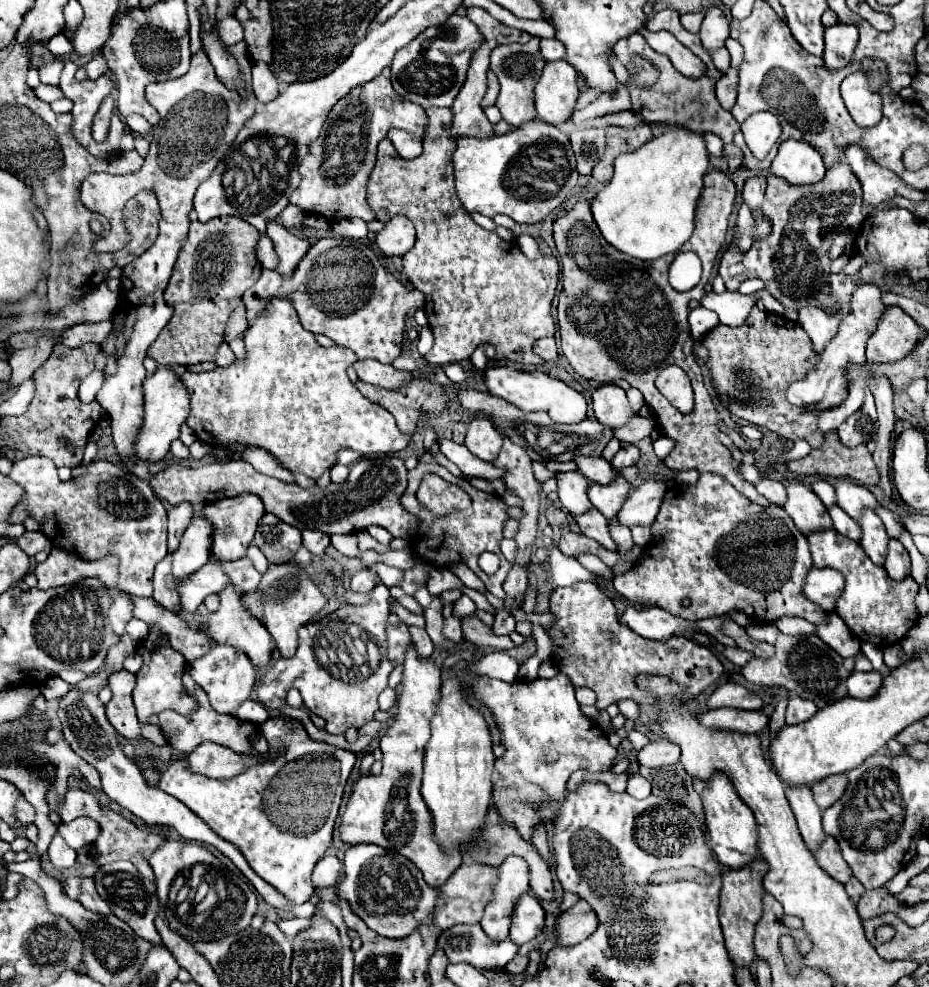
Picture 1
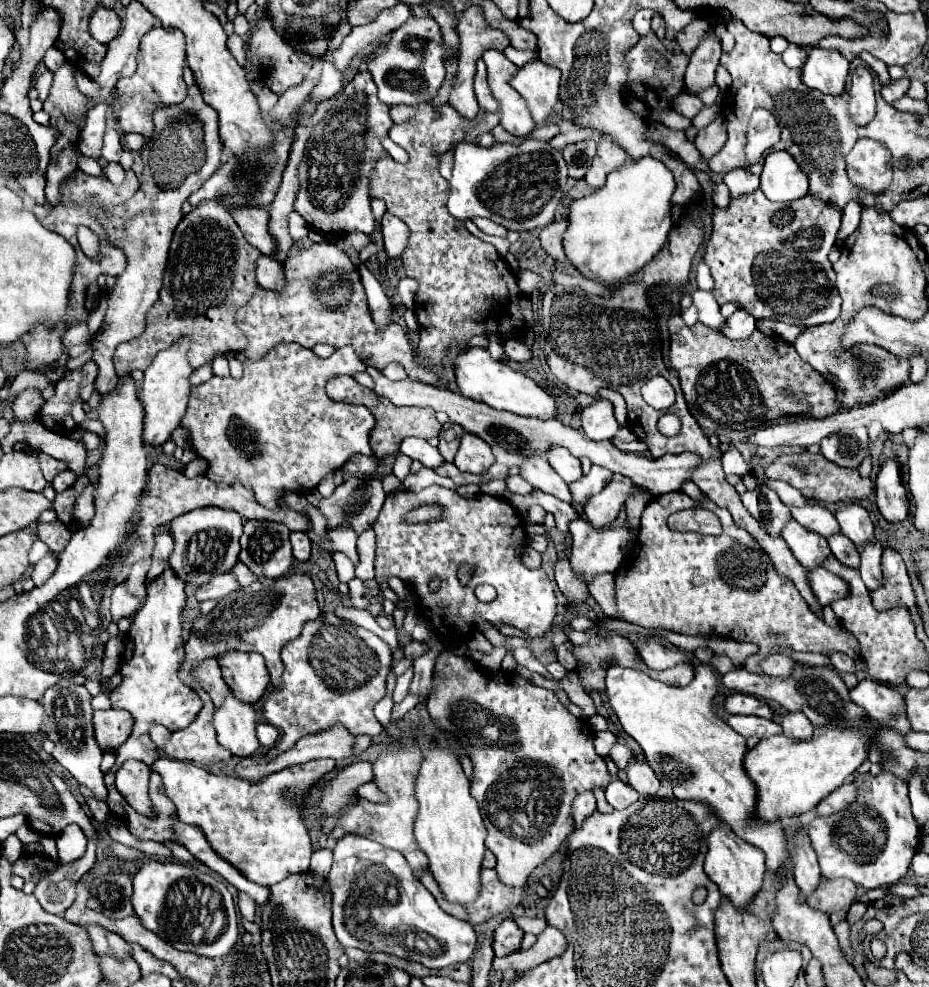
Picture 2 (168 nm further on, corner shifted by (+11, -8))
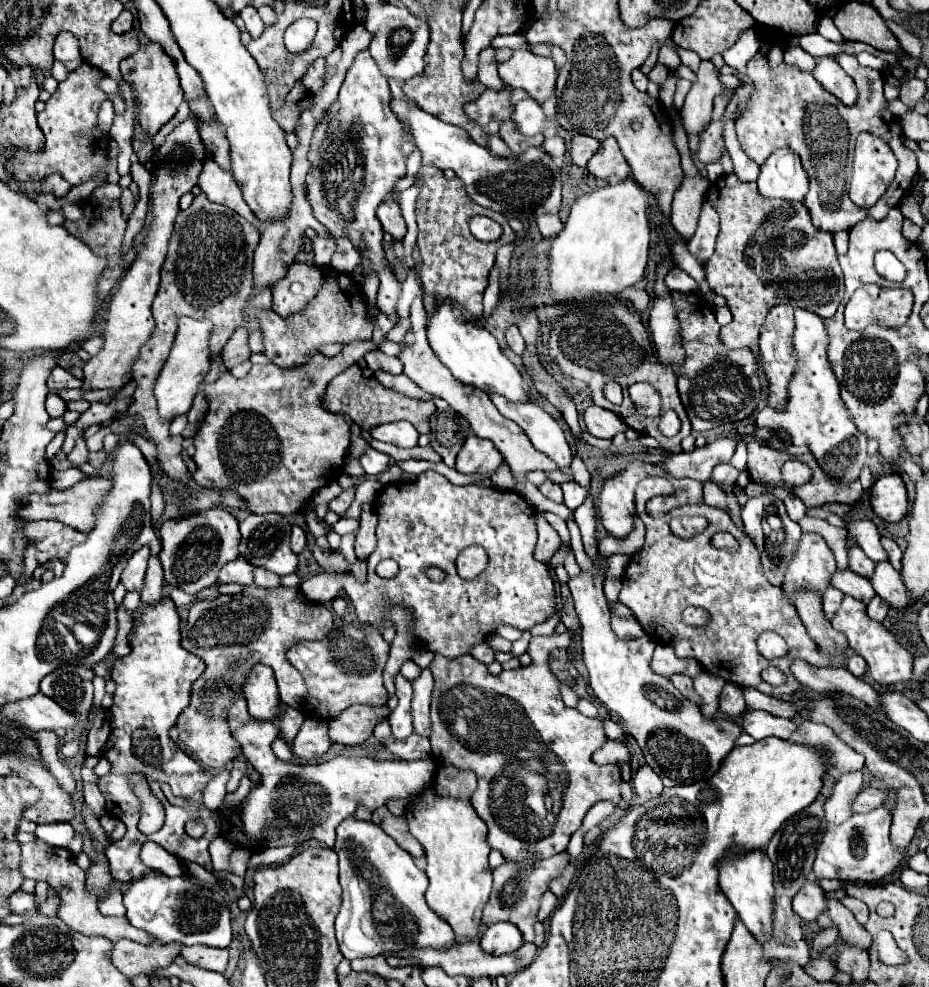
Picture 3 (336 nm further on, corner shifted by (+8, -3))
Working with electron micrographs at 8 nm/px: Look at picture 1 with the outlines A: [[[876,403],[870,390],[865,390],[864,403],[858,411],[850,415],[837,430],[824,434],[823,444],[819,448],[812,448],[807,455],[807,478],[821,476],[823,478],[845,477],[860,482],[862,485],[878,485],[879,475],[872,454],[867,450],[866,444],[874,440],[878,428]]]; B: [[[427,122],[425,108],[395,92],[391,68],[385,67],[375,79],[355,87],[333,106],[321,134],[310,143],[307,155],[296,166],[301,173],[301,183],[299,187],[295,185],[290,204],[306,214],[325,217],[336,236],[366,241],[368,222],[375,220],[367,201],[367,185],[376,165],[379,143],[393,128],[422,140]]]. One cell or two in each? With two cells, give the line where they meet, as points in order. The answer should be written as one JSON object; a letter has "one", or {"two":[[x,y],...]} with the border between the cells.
{"A":{"two":[[836,430],[838,438],[848,446],[865,444]]},"B":{"two":[[367,222],[357,217],[350,217],[331,223]]}}

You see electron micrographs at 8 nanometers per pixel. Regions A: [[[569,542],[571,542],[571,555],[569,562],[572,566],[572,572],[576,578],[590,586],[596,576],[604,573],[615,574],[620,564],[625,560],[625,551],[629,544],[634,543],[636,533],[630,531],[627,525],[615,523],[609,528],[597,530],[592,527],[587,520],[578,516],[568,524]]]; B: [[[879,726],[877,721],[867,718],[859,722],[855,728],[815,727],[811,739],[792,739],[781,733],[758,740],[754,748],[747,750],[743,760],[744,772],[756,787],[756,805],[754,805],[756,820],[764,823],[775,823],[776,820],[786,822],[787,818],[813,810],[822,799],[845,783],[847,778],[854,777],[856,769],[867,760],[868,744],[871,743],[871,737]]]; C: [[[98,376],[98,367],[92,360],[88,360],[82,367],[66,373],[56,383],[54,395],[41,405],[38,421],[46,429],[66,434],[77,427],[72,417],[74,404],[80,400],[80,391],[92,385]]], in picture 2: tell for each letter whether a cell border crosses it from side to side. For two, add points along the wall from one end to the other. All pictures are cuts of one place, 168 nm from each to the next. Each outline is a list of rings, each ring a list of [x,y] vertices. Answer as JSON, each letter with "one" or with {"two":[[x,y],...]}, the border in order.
{"A":"one","B":"one","C":"one"}

